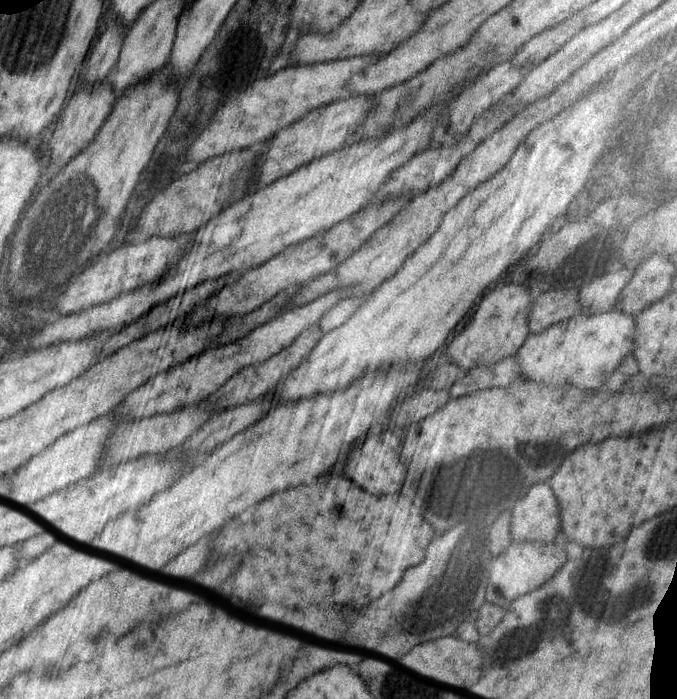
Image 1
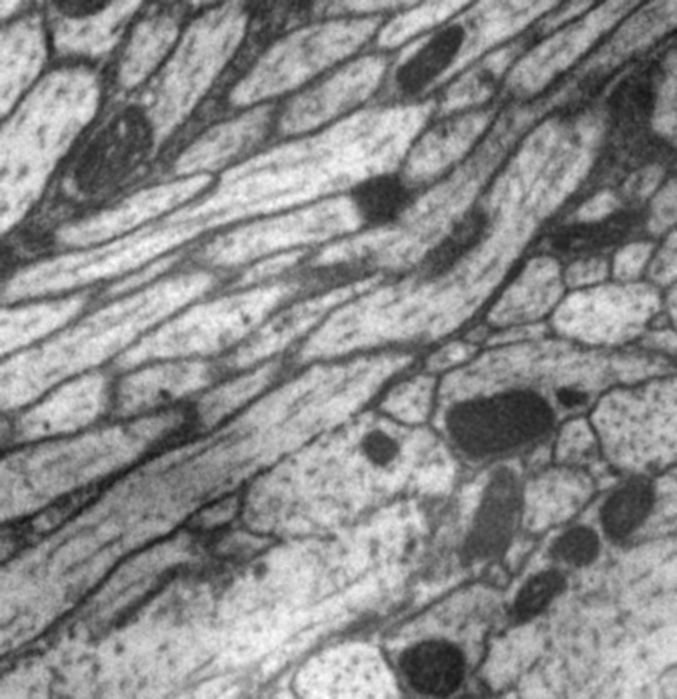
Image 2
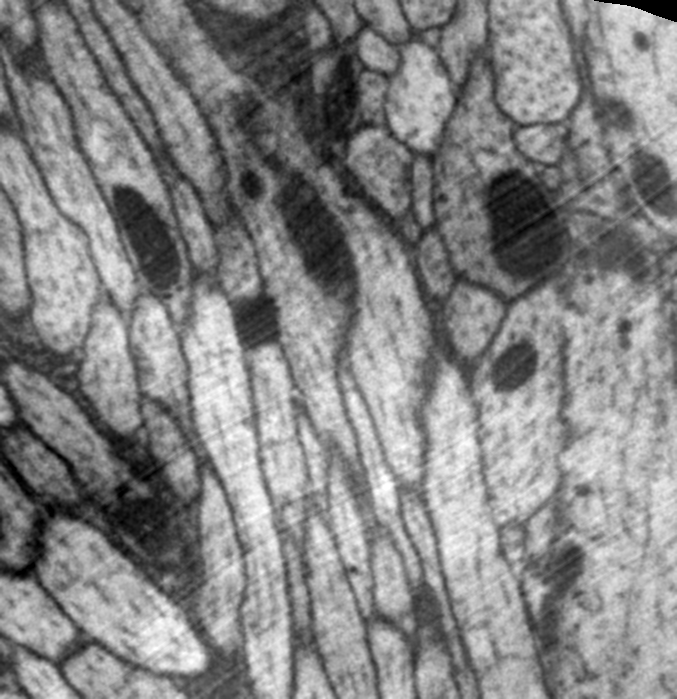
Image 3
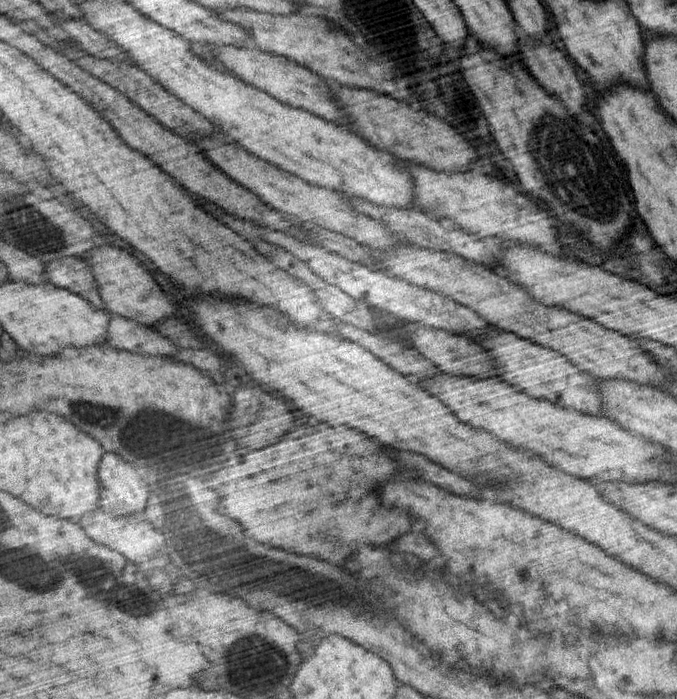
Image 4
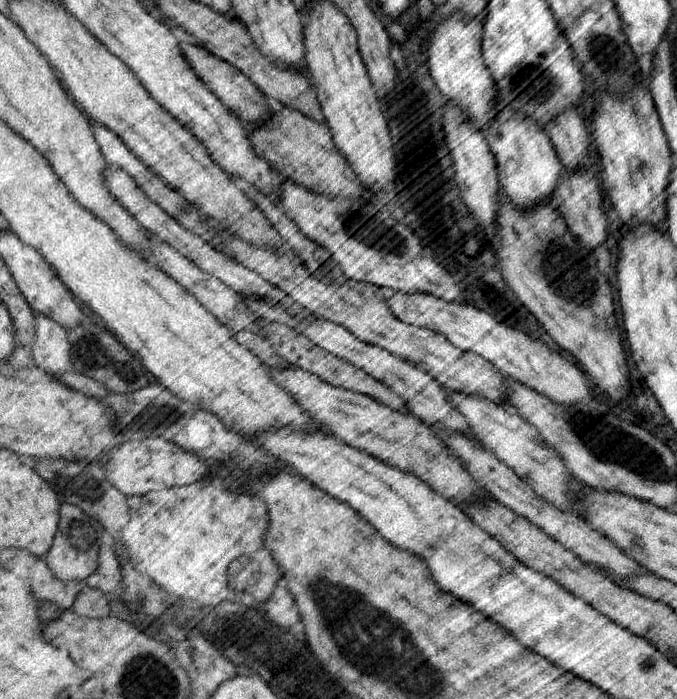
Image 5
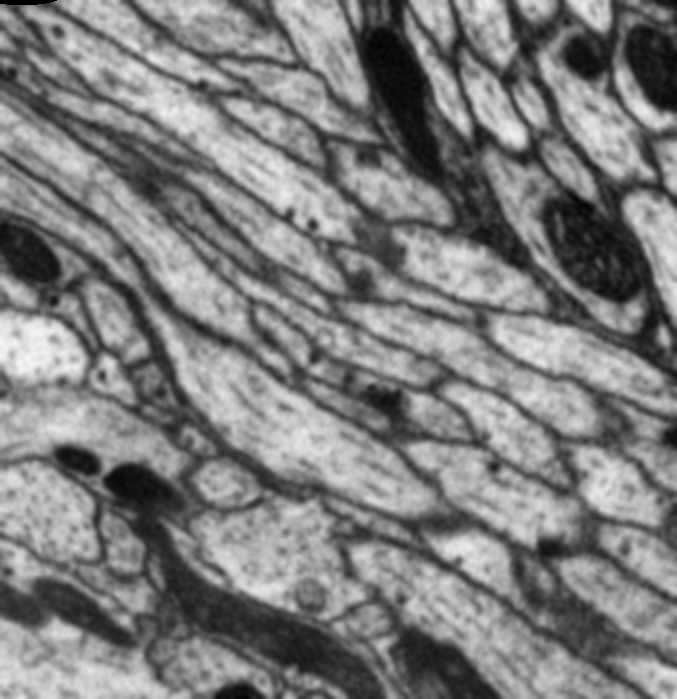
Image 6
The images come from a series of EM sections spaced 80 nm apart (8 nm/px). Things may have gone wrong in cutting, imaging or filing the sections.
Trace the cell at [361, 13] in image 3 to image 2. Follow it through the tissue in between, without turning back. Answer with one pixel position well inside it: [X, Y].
[676, 251]

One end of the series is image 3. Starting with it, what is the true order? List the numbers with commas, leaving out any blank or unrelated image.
3, 2, 1, 4, 6, 5

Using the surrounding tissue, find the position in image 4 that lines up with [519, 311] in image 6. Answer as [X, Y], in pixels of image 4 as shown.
[508, 241]

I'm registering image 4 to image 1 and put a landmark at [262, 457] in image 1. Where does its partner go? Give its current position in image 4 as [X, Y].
[383, 397]

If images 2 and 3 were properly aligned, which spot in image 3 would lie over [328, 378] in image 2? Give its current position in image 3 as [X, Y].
[427, 407]

